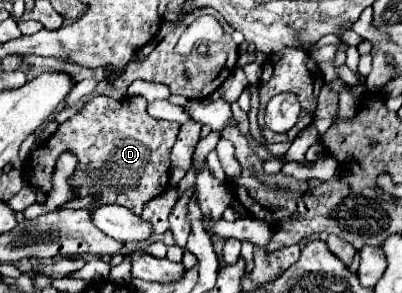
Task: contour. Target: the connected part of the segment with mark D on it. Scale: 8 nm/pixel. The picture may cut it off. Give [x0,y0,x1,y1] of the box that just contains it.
[24,96,180,214]

